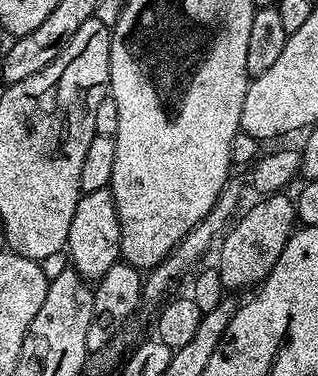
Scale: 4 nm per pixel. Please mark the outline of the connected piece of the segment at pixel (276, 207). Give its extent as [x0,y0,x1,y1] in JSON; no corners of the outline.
[218,194,298,293]

